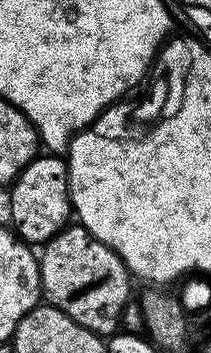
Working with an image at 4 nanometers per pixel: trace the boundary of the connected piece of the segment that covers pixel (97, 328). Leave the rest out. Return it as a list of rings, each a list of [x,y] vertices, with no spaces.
[[[68,225],[42,244],[38,260],[41,295],[50,306],[100,337],[110,337],[120,330],[123,310],[133,299],[133,276],[109,245],[97,241],[82,225]]]

